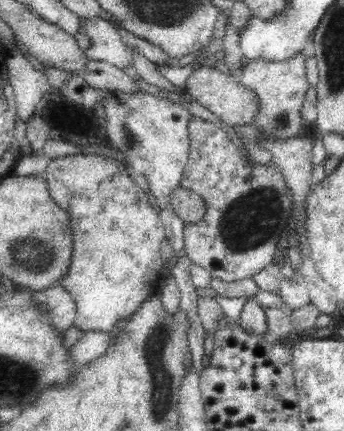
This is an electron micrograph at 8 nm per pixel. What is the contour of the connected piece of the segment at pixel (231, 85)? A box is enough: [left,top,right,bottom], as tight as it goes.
[184,67,259,127]

